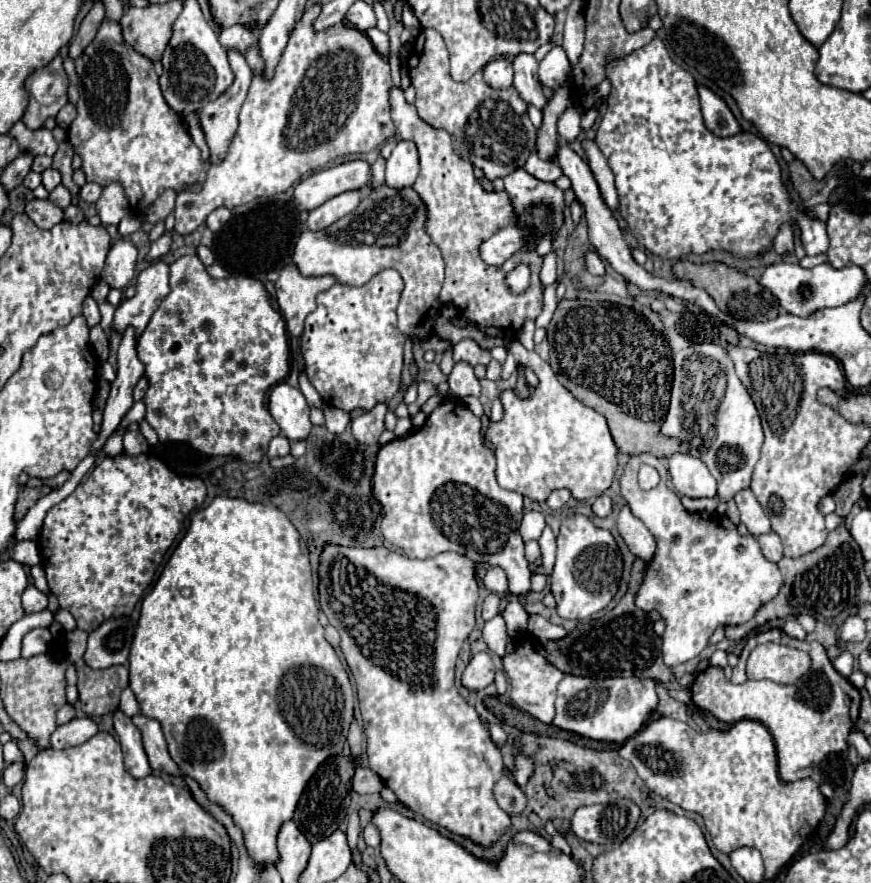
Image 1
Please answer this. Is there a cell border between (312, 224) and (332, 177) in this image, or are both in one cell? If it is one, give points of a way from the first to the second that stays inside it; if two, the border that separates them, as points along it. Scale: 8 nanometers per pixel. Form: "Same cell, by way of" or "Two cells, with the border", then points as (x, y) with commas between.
Two cells, with the border (308, 213), (333, 198), (333, 196), (342, 194), (344, 191), (358, 189), (364, 191)

